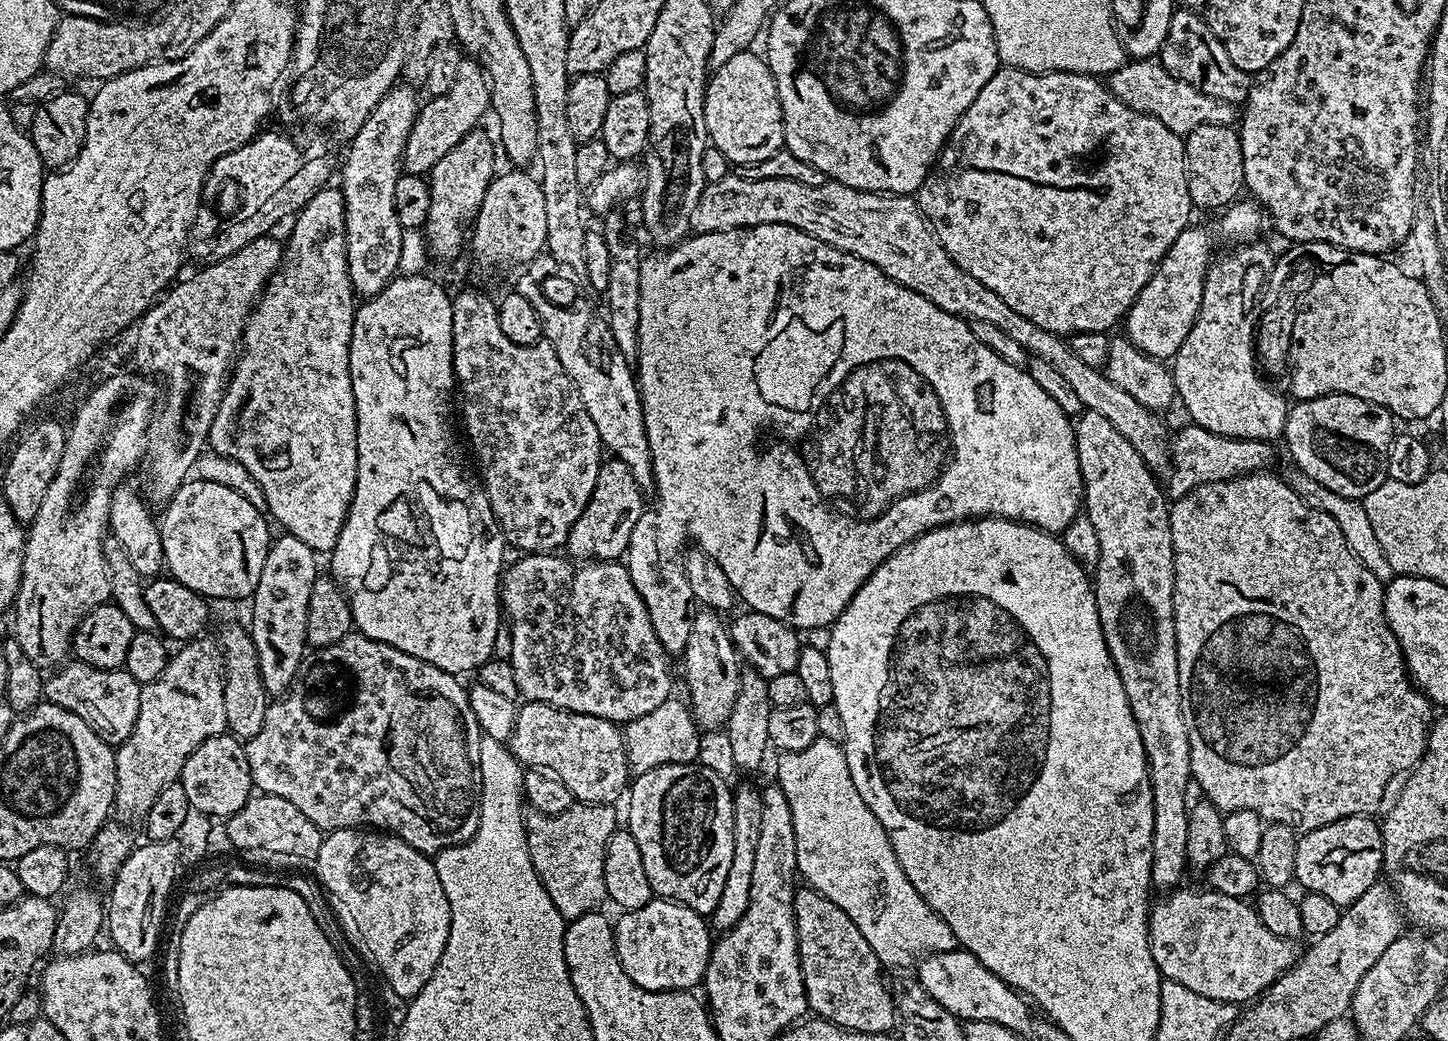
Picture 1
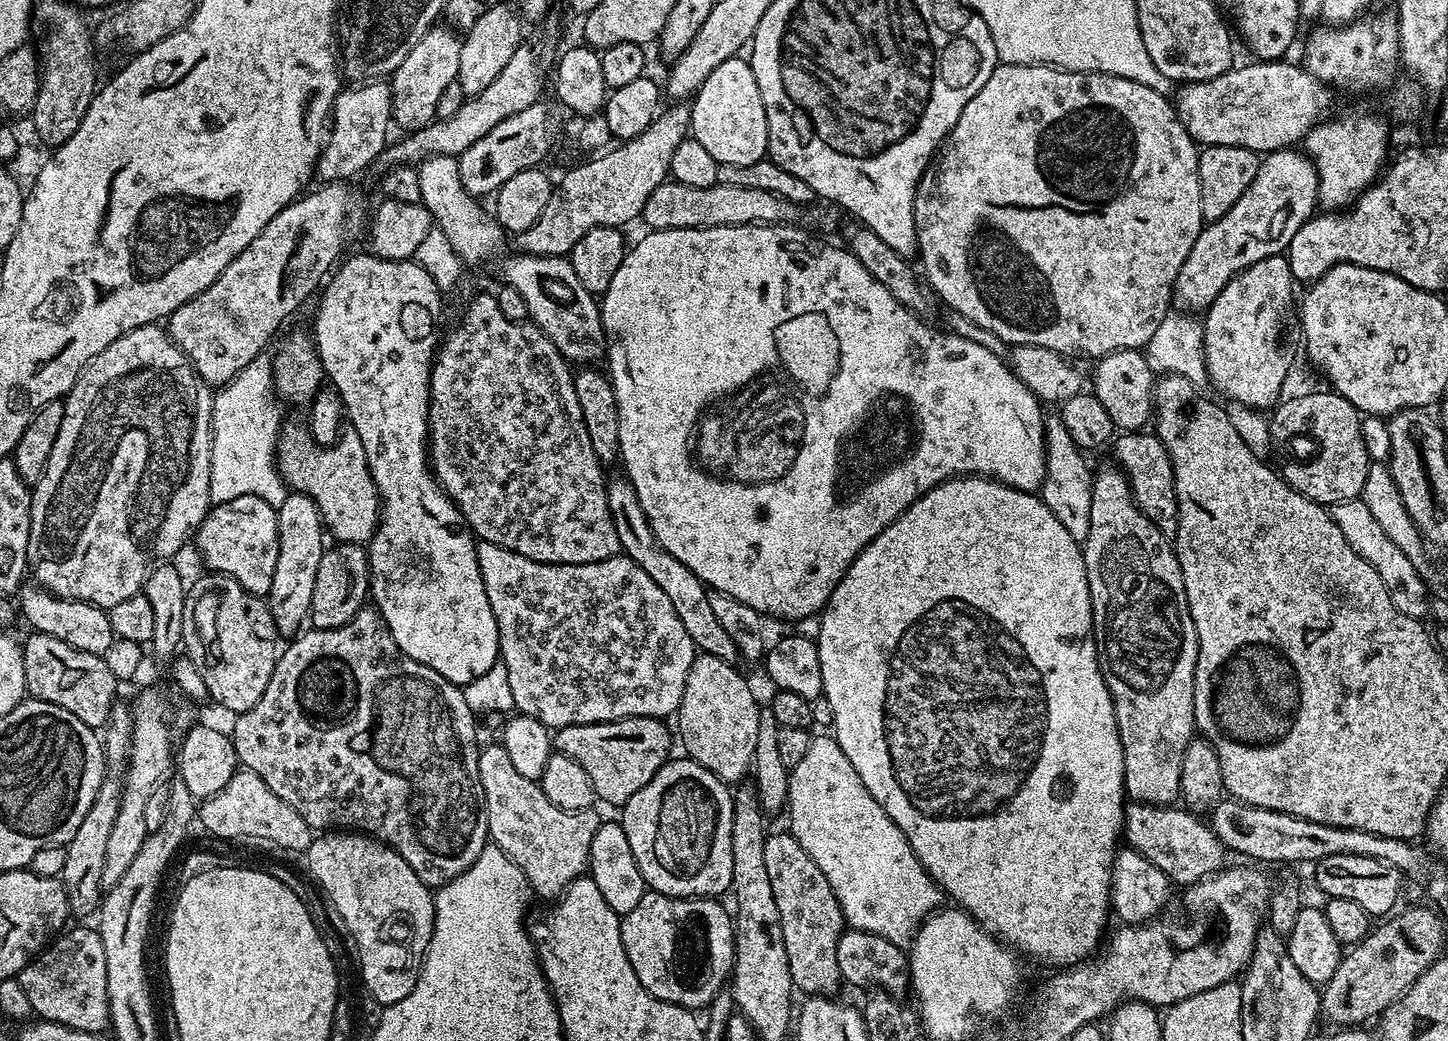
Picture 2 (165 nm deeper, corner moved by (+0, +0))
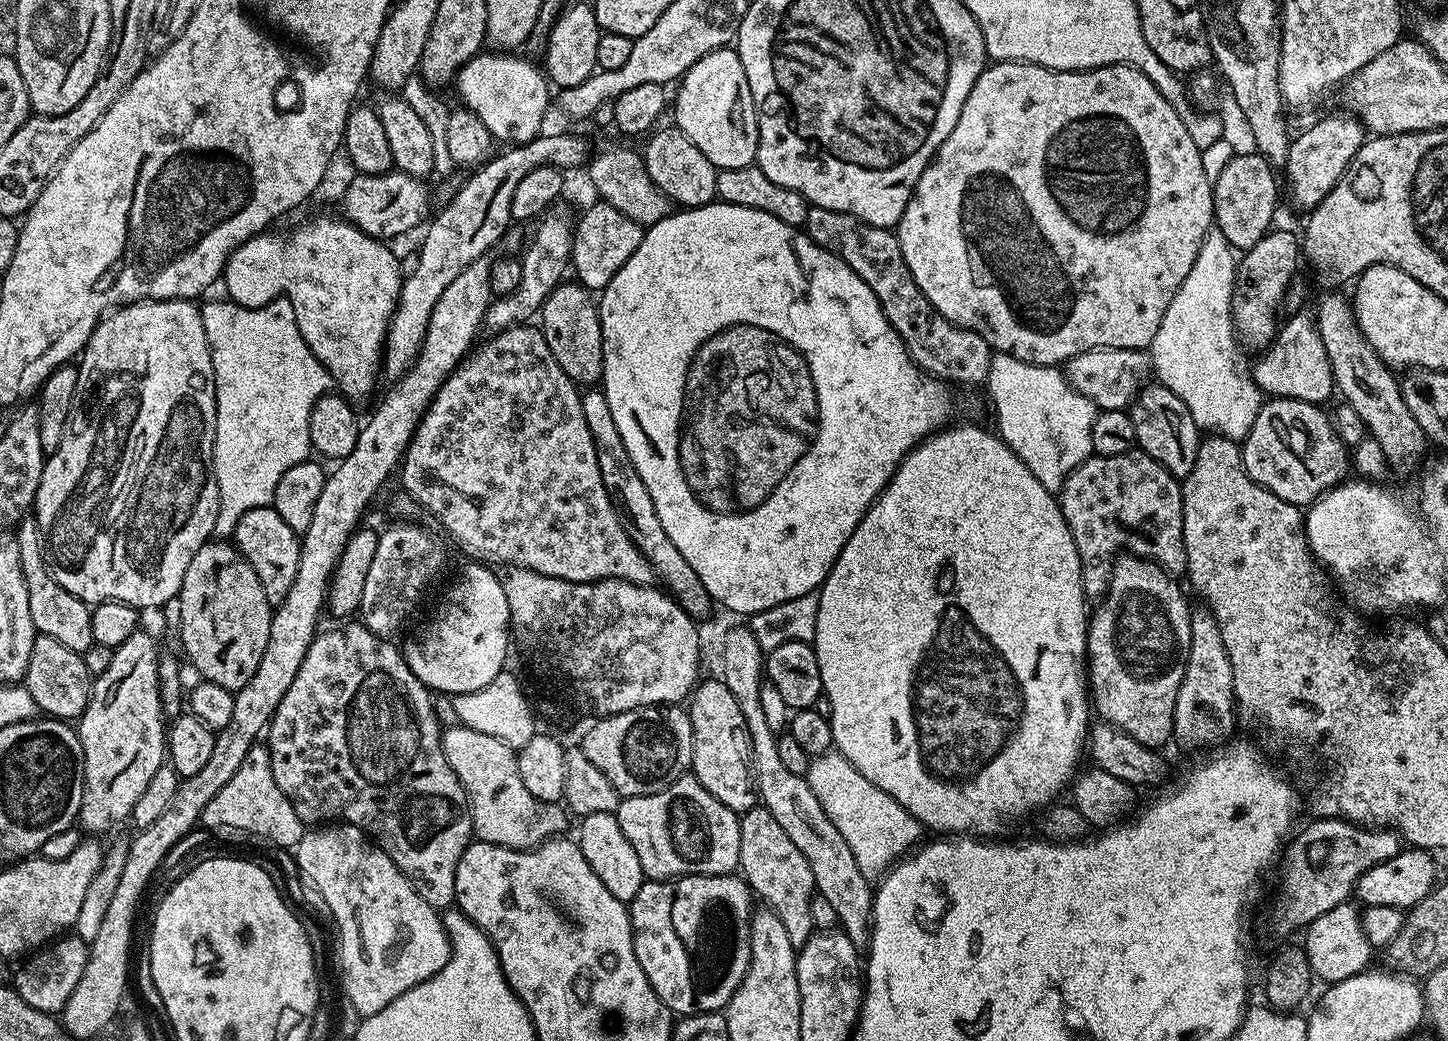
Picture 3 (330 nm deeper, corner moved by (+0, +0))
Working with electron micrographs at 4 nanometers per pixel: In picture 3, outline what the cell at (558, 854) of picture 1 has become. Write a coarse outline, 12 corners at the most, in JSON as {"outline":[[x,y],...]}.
{"outline":[[465,726],[440,745],[473,837],[514,850],[559,837],[559,803],[526,790],[517,751]]}

